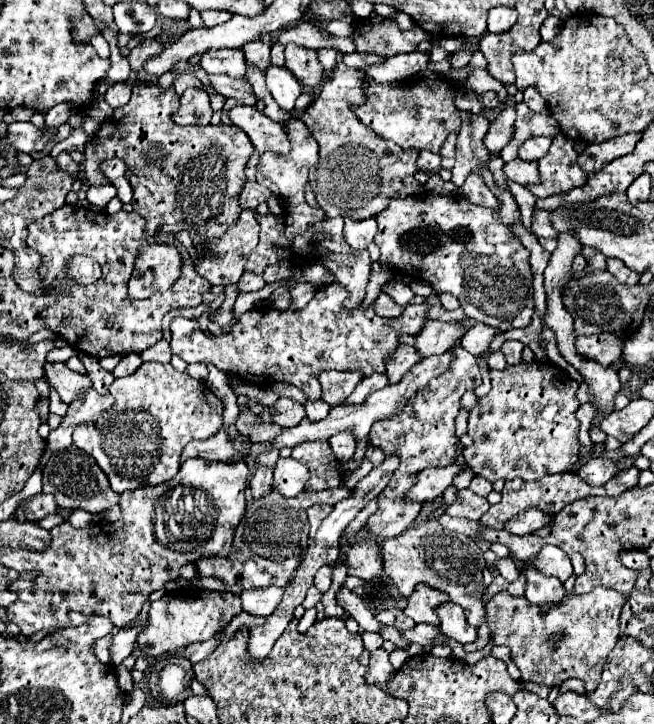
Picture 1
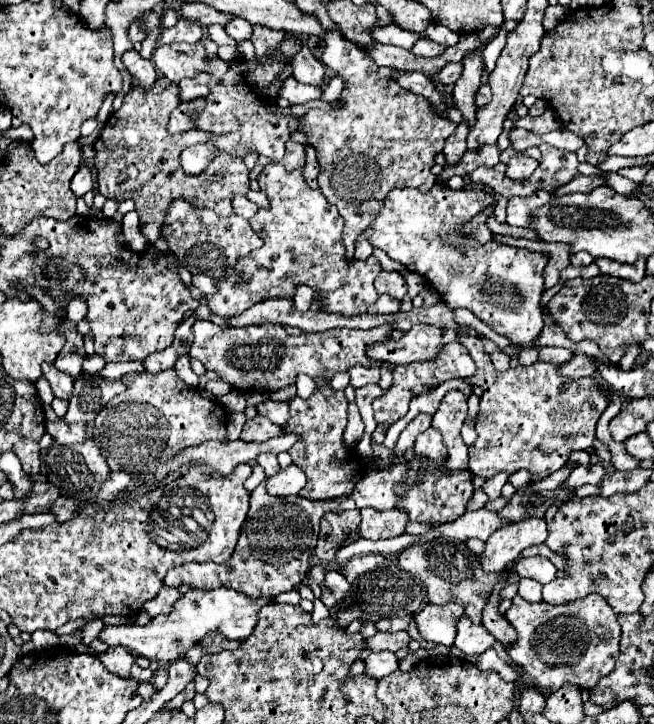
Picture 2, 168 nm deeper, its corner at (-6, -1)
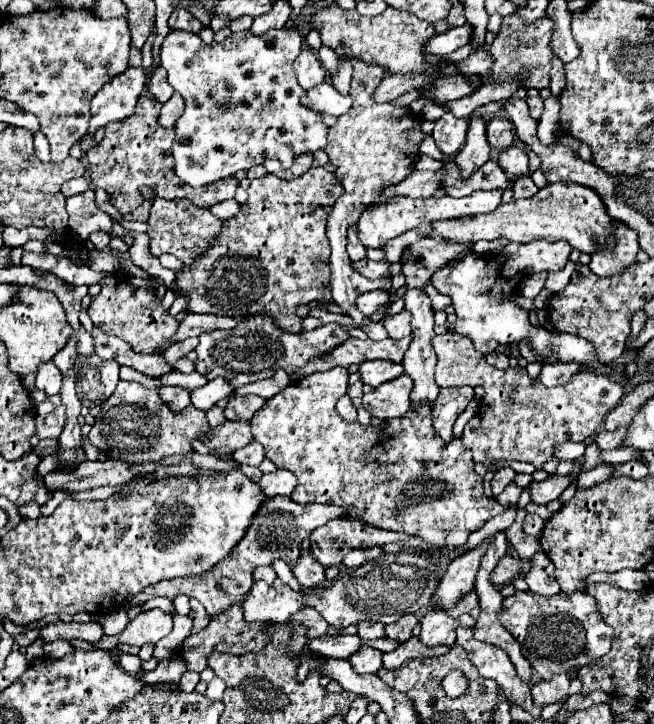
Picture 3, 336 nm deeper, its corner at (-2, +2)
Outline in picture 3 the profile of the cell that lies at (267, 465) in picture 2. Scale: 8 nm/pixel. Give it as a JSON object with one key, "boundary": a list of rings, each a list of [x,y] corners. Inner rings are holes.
{"boundary":[[[252,441],[250,445],[234,451],[232,457],[234,457],[234,461],[240,463],[240,465],[242,465],[242,463],[246,463],[246,465],[260,465],[266,455],[264,455],[264,451],[262,451],[262,445],[256,443],[256,441]]]}

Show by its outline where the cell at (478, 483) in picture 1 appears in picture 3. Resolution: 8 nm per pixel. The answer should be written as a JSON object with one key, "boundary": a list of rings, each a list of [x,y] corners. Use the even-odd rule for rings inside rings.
{"boundary":[[[502,467],[502,469],[498,469],[498,471],[494,473],[494,479],[492,479],[492,493],[494,493],[494,495],[502,493],[504,487],[506,487],[508,483],[512,483],[514,475],[516,475],[516,471],[514,471],[512,467]]]}

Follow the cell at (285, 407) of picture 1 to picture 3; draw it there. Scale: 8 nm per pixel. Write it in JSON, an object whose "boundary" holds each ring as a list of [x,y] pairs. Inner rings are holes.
{"boundary":[[[236,395],[230,399],[230,403],[226,405],[226,417],[232,421],[250,421],[254,417],[256,411],[260,411],[266,405],[266,399],[258,397],[258,395]]]}

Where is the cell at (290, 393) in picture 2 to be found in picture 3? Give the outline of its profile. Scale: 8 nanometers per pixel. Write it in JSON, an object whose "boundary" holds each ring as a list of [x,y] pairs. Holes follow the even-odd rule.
{"boundary":[[[278,369],[272,377],[262,379],[262,381],[256,381],[256,383],[252,383],[252,385],[246,385],[246,387],[242,387],[242,389],[236,389],[236,393],[238,393],[238,395],[256,393],[256,395],[260,395],[260,397],[264,397],[264,399],[270,399],[272,395],[280,393],[288,383],[290,383],[288,373],[286,373],[284,369]]]}

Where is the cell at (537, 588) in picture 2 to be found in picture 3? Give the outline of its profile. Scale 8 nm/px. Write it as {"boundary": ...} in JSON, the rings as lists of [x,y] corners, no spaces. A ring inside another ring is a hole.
{"boundary":[[[536,553],[534,555],[534,567],[532,571],[526,575],[526,583],[528,583],[528,591],[538,593],[538,595],[556,595],[560,593],[560,585],[554,577],[548,577],[544,567],[548,563],[546,553]]]}

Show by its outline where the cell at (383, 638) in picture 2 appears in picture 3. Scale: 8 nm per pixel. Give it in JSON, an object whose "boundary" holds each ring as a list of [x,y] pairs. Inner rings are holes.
{"boundary":[[[326,635],[322,639],[310,641],[310,649],[330,659],[350,659],[350,655],[354,655],[362,645],[364,641],[358,635],[338,635],[338,637]]]}

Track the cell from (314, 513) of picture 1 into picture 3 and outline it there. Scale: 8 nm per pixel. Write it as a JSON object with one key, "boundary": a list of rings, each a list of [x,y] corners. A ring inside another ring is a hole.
{"boundary":[[[340,517],[322,527],[318,527],[310,535],[310,549],[318,563],[324,567],[340,565],[344,555],[352,549],[366,549],[372,545],[386,545],[386,543],[400,543],[404,545],[404,533],[382,531],[374,527],[364,527],[362,519]]]}

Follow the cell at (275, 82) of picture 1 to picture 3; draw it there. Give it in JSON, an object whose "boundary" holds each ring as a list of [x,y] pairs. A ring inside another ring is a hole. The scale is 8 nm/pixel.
{"boundary":[[[322,83],[310,91],[306,91],[306,95],[302,97],[302,103],[306,103],[306,107],[310,107],[312,111],[322,111],[328,115],[342,115],[352,107],[352,99],[346,95],[340,95],[332,83]]]}

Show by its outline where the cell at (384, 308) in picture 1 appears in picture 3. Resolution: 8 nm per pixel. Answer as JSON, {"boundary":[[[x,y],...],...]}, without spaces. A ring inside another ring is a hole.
{"boundary":[[[368,291],[356,299],[356,305],[366,317],[370,317],[388,301],[388,297],[390,297],[388,291]]]}

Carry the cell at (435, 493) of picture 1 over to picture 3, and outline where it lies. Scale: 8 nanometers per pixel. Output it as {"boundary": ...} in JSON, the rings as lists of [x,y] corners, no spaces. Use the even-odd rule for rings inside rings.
{"boundary":[[[276,495],[274,499],[264,499],[258,513],[254,513],[252,525],[248,527],[246,535],[240,539],[234,551],[230,551],[230,555],[222,559],[222,563],[214,565],[210,571],[202,575],[192,575],[186,579],[170,579],[170,581],[150,585],[138,595],[134,595],[134,599],[130,599],[128,605],[140,605],[158,595],[174,599],[176,593],[184,593],[184,595],[196,597],[206,607],[208,615],[218,615],[226,607],[232,607],[234,603],[242,603],[242,599],[248,595],[254,583],[256,567],[272,565],[276,559],[282,559],[286,565],[294,567],[294,563],[298,561],[300,543],[306,537],[310,537],[310,533],[316,527],[328,523],[330,519],[338,519],[342,515],[346,515],[346,507],[342,509],[342,507],[330,507],[330,505],[320,505],[320,503],[302,505],[302,503],[294,503],[290,497],[280,497],[280,495]]]}

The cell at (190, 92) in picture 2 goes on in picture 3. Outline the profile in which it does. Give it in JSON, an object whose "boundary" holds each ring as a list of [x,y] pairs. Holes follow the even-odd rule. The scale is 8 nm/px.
{"boundary":[[[156,67],[150,75],[150,81],[148,81],[148,91],[152,97],[156,97],[160,103],[168,101],[174,93],[174,89],[170,87],[170,83],[166,81],[164,73],[162,73],[162,67]]]}

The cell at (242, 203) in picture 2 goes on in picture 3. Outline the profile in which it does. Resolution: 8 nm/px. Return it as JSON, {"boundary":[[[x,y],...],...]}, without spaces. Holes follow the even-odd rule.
{"boundary":[[[230,199],[230,201],[222,201],[222,203],[218,203],[218,205],[214,205],[214,207],[210,207],[210,211],[216,215],[216,217],[220,217],[220,219],[230,219],[230,217],[234,217],[234,215],[238,215],[238,207],[242,207],[236,199]]]}

